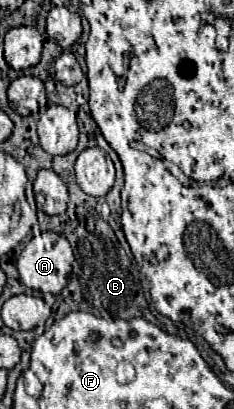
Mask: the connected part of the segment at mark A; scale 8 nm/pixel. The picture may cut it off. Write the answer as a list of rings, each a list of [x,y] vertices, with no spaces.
[[[42,233],[42,235],[30,239],[30,243],[18,255],[16,265],[18,265],[20,279],[26,287],[30,287],[34,291],[40,291],[40,293],[58,295],[68,285],[68,279],[70,279],[70,273],[72,273],[72,261],[74,261],[72,247],[62,235]]]

